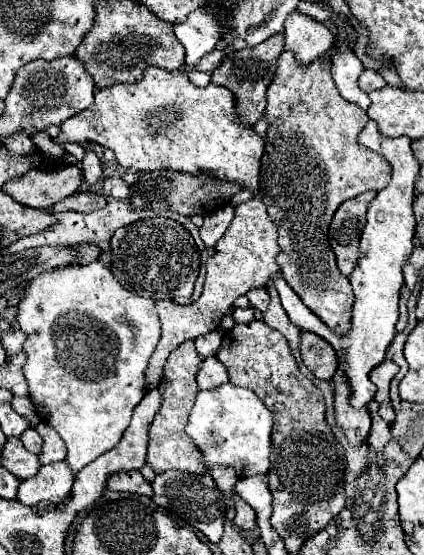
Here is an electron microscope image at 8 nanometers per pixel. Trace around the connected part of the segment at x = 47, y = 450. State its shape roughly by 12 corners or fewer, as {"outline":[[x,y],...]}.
{"outline":[[40,422],[36,430],[44,440],[40,462],[52,462],[66,458],[66,446],[62,438]]}

